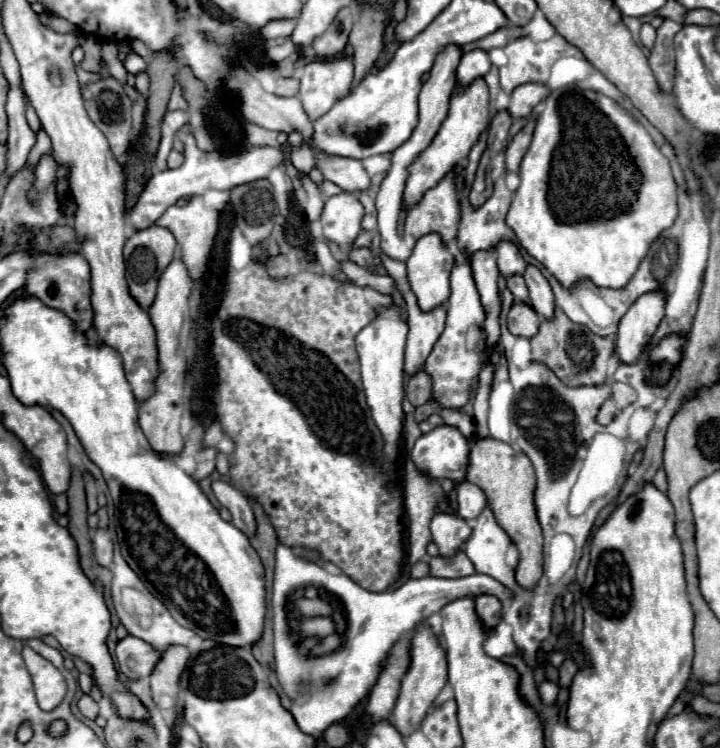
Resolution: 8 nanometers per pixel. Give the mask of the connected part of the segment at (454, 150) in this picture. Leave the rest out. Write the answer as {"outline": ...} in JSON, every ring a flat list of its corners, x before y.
{"outline":[[482,77,474,79,470,85,454,87,454,91,450,95,450,109,448,109,446,119,442,121,442,127,438,129,432,143,414,159,412,165,408,165,408,179,406,179,406,189,404,189,404,197,402,197,400,221,398,221,400,233,404,229,404,219,406,219,406,213,410,211,410,207,414,207,428,189,436,187,438,181,442,181,446,173,454,171,462,163,462,159,468,157,468,153,470,153,472,145,478,141,480,133,488,127,488,121,490,121,488,97,490,97,488,85]]}

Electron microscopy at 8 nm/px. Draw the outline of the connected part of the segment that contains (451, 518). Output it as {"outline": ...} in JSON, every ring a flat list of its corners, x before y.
{"outline":[[438,513,432,519,430,531,432,531,434,543,440,549,440,555,442,557,452,557,466,543,466,539,472,533,472,527,470,527,468,521,460,519,458,515]]}

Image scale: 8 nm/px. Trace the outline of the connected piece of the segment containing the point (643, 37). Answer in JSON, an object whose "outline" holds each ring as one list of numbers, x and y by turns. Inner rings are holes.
{"outline":[[644,23,642,29,640,29,640,41,644,47,652,49,654,47,654,41,656,41,656,29,650,25,650,23]]}

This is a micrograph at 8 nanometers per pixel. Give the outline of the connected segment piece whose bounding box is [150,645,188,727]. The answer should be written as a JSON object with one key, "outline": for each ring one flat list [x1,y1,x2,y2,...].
{"outline":[[180,645,168,647,162,653,160,663,154,667,150,675,154,703,158,711,162,713,168,727,172,727,176,721,176,699,180,689,180,675,186,667,186,661,188,661,186,647,180,647]]}

